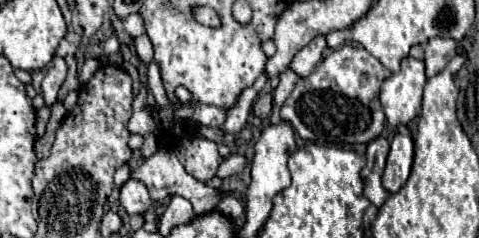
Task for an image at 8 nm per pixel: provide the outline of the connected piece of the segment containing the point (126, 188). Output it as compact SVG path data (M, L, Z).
M129 178L121 186L119 202L127 210L127 214L145 214L145 212L153 210L153 202L149 198L147 188L143 186L143 182L139 182L135 178Z

